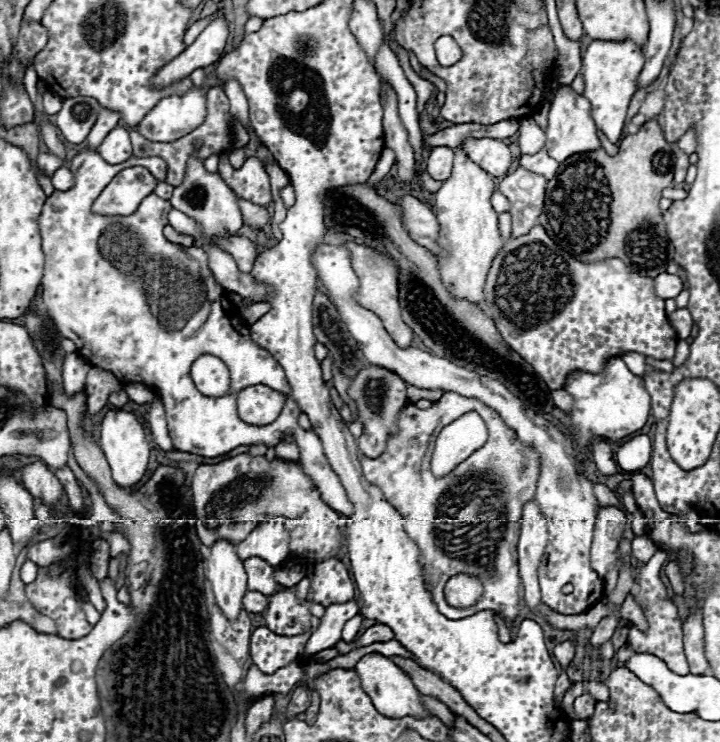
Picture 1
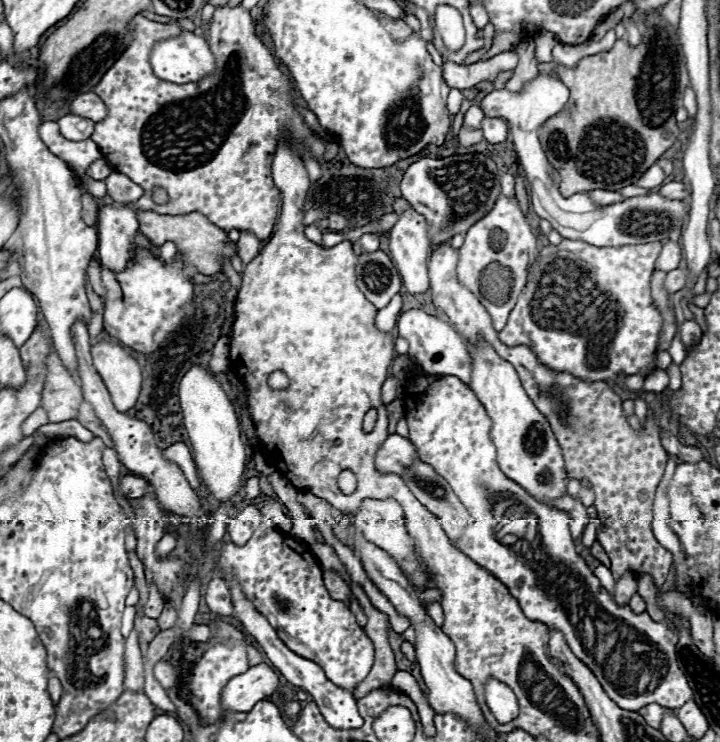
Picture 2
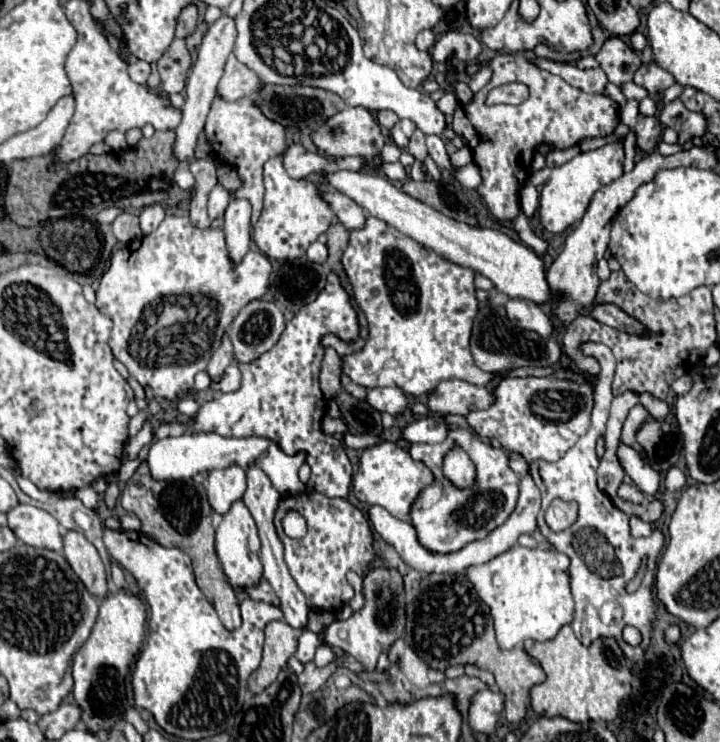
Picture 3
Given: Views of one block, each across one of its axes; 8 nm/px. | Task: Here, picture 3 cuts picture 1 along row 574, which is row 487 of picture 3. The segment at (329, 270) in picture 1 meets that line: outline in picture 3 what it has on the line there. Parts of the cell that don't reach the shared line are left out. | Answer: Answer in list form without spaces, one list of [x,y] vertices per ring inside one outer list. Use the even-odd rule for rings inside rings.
[[[588,342],[584,346],[580,346],[581,351],[588,356],[594,356],[598,362],[600,362],[600,374],[596,378],[596,404],[594,404],[594,410],[592,410],[592,426],[590,430],[558,460],[558,462],[544,462],[544,460],[536,460],[534,464],[530,464],[530,472],[532,476],[536,478],[536,482],[540,484],[540,492],[542,492],[542,484],[544,484],[544,492],[542,492],[542,510],[538,514],[538,528],[542,532],[542,536],[562,554],[568,554],[572,564],[570,564],[570,586],[572,586],[572,596],[574,596],[574,602],[576,602],[576,614],[574,614],[574,622],[572,622],[572,628],[576,632],[576,638],[588,646],[592,644],[594,640],[598,638],[614,638],[618,642],[618,646],[622,648],[624,656],[628,662],[640,662],[642,656],[646,654],[646,648],[650,644],[650,638],[652,638],[652,626],[654,626],[654,620],[656,620],[656,612],[658,612],[658,606],[652,598],[652,584],[654,584],[654,570],[656,570],[656,562],[658,562],[658,556],[660,556],[660,550],[664,548],[664,534],[656,528],[652,532],[650,538],[634,538],[630,534],[630,526],[628,526],[628,516],[618,510],[612,500],[608,498],[608,494],[600,492],[598,486],[596,486],[596,468],[598,468],[598,456],[596,456],[596,440],[600,436],[604,436],[604,430],[606,430],[606,420],[608,420],[608,410],[610,410],[610,402],[614,398],[612,393],[612,382],[616,370],[616,359],[612,350],[608,350],[608,346],[604,344],[594,344],[594,342]],[[554,498],[562,498],[566,502],[578,502],[580,504],[580,514],[578,514],[578,520],[568,528],[568,530],[562,530],[562,532],[552,532],[546,522],[544,522],[544,512],[548,508],[548,504],[554,500]],[[648,556],[648,572],[646,572],[646,584],[642,584],[634,594],[628,594],[626,592],[626,584],[636,576],[640,564],[642,564],[642,558]],[[630,624],[630,626],[636,626],[640,632],[642,632],[642,644],[638,648],[634,646],[628,646],[624,640],[622,640],[622,628]]]

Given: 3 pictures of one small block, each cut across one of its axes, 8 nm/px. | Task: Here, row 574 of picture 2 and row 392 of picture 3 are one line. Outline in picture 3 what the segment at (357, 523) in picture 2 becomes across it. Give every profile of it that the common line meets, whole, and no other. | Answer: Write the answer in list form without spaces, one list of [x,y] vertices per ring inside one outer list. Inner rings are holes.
[[[368,216],[364,228],[350,232],[350,244],[342,256],[342,264],[354,288],[354,298],[368,318],[370,330],[364,350],[342,358],[344,374],[364,388],[398,386],[410,396],[428,394],[438,386],[438,382],[448,378],[460,378],[476,386],[488,386],[488,380],[494,374],[480,370],[470,354],[470,330],[478,312],[472,270],[438,258],[434,252],[428,252],[412,238],[372,216]]]

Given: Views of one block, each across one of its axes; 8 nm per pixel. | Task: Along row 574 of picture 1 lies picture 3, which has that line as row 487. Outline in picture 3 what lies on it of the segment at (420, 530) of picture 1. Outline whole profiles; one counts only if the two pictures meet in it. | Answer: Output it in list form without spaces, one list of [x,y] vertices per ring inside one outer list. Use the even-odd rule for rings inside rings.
[[[462,428],[450,430],[448,438],[440,444],[412,444],[410,454],[414,460],[424,462],[434,472],[434,482],[438,482],[438,502],[430,504],[430,496],[424,500],[420,496],[420,498],[416,498],[416,502],[410,510],[412,524],[416,526],[420,544],[428,546],[428,550],[436,550],[440,554],[460,550],[466,544],[488,536],[494,528],[504,524],[506,518],[516,508],[520,476],[510,468],[508,456],[502,450],[480,442],[472,432],[462,430]],[[456,444],[460,444],[460,448],[464,448],[464,452],[476,464],[478,482],[468,490],[456,490],[442,474],[444,454],[450,448],[454,448]]]

